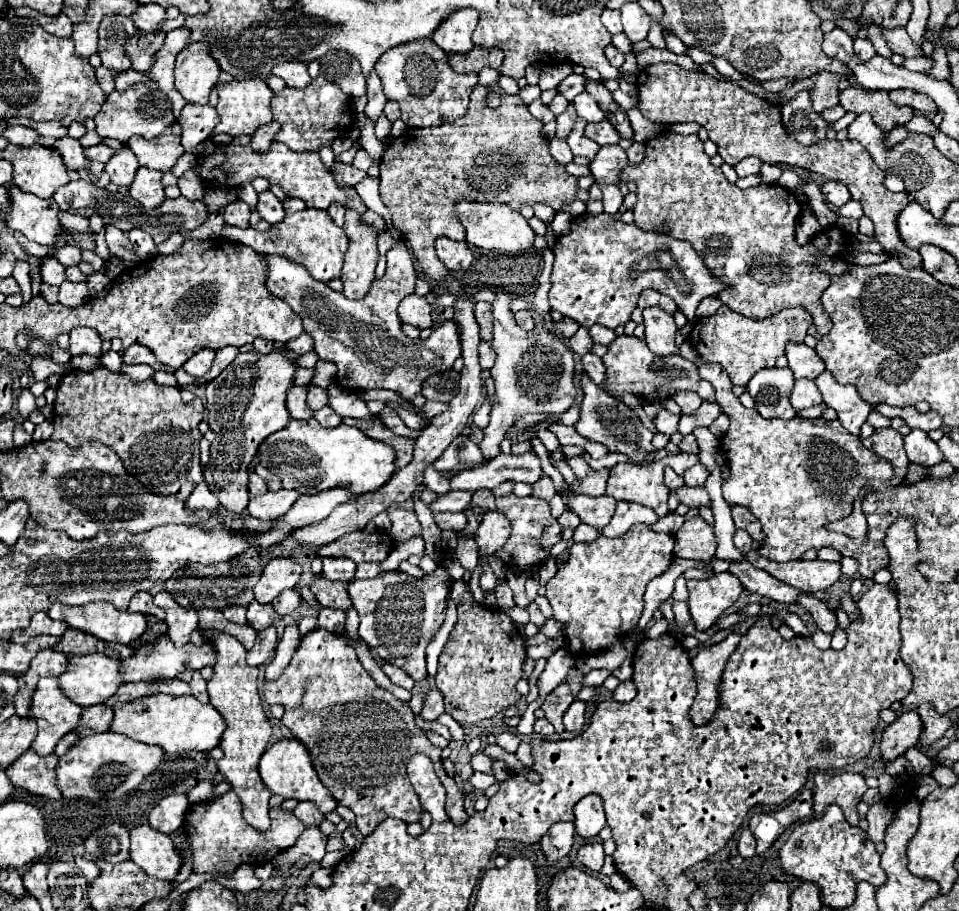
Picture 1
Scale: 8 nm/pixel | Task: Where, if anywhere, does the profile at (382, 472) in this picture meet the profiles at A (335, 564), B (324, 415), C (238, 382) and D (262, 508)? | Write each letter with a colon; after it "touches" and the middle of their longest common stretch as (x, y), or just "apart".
A: apart
B: touches (326, 427)
C: touches (269, 435)
D: touches (292, 489)

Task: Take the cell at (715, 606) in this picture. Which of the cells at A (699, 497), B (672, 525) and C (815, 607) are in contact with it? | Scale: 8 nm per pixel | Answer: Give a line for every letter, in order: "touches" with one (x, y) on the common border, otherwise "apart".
A: apart
B: apart
C: apart

